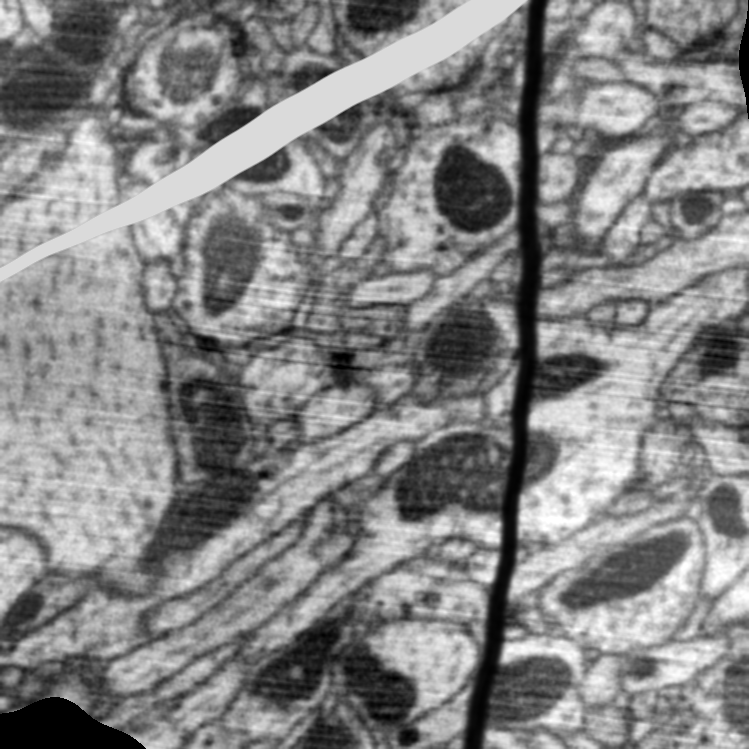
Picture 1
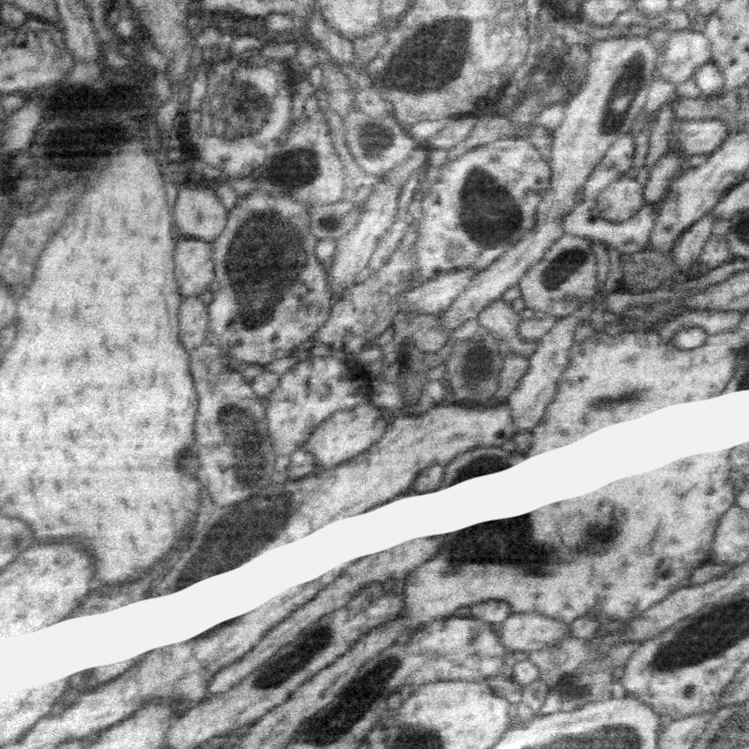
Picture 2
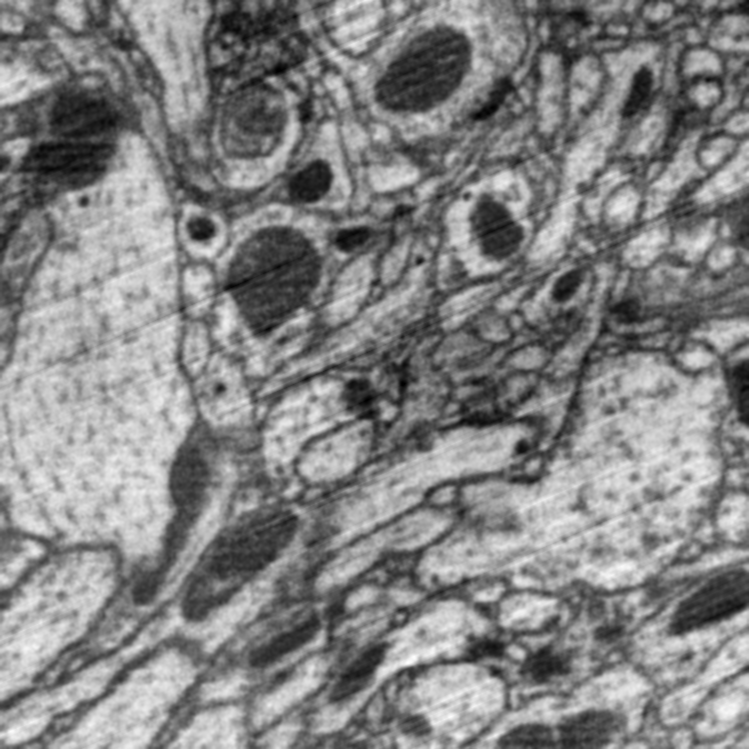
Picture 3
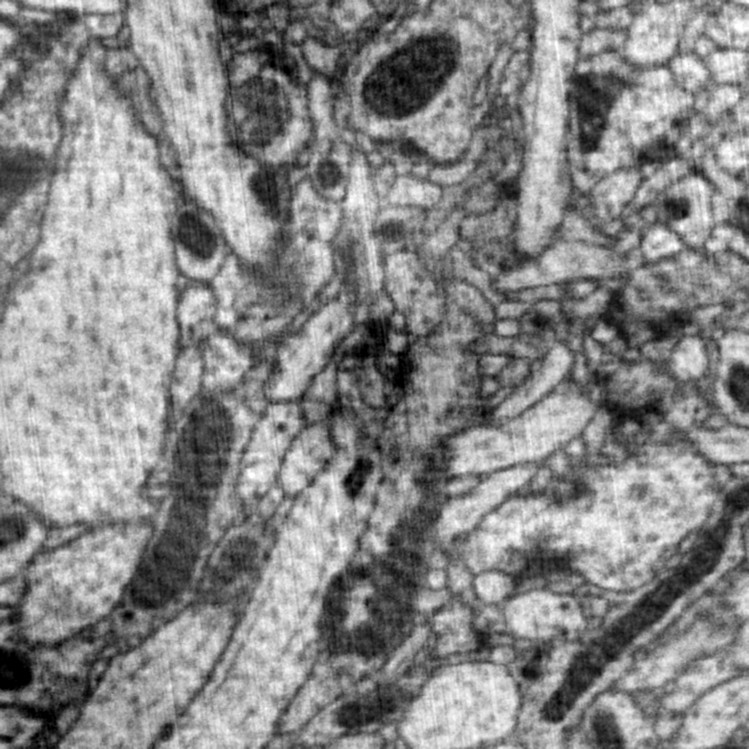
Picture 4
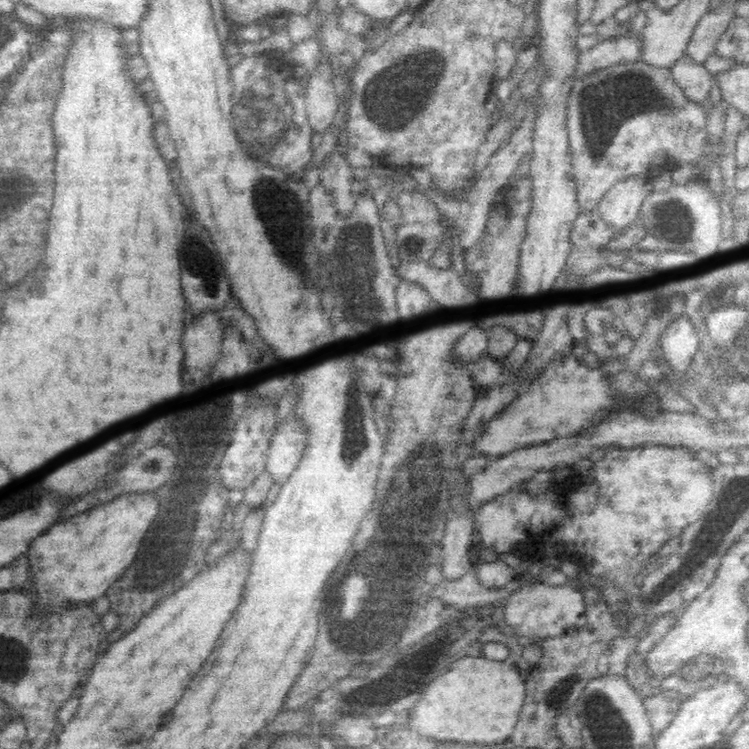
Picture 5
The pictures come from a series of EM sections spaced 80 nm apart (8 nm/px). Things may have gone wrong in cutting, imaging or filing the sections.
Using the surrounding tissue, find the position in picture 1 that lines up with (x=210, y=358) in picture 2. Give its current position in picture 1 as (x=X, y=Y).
(x=176, y=331)

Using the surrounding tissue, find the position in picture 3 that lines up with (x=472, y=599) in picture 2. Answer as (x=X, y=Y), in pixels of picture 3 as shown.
(x=466, y=580)

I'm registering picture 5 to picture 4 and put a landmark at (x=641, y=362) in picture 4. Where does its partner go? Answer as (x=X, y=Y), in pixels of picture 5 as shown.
(x=635, y=346)

